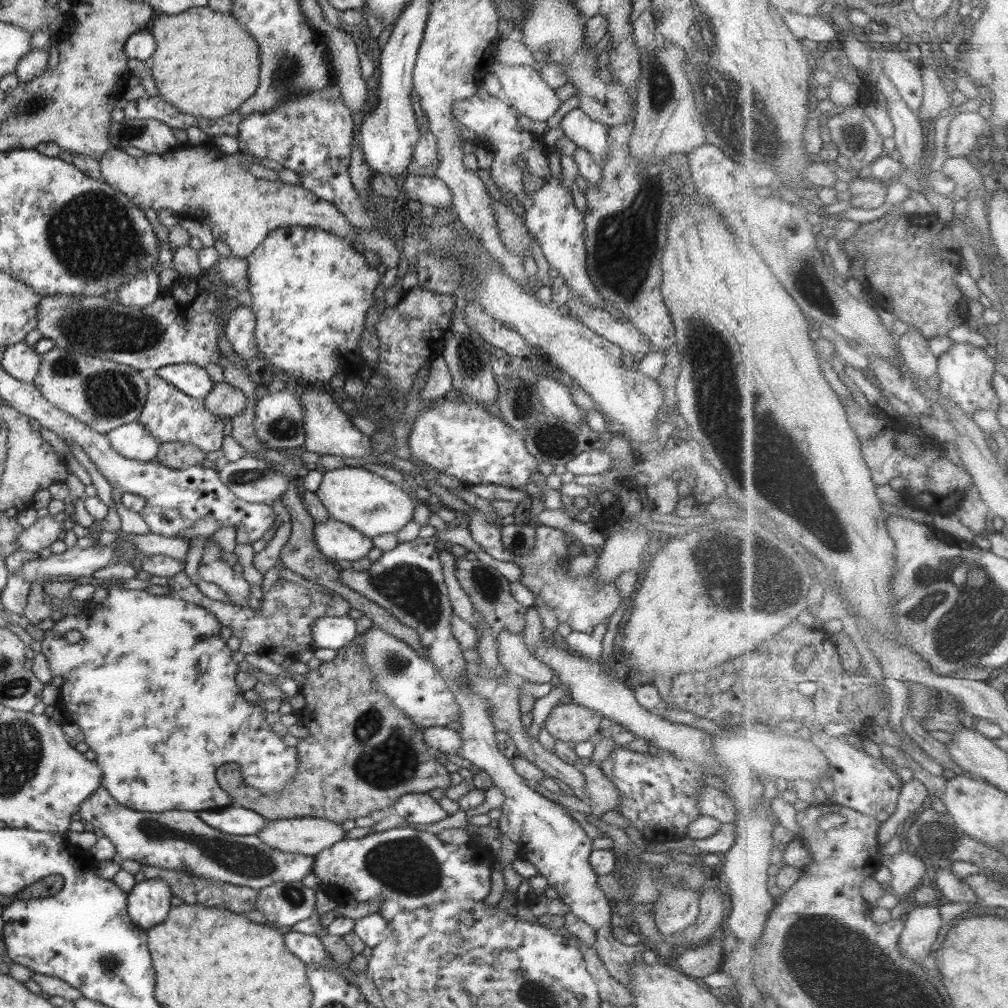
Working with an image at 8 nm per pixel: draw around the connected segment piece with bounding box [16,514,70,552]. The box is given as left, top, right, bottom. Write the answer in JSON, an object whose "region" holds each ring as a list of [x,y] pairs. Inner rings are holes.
{"region":[[[49,514],[38,518],[30,527],[25,528],[17,537],[16,544],[22,552],[38,552],[49,547],[52,542],[62,539],[70,525],[60,523]]]}

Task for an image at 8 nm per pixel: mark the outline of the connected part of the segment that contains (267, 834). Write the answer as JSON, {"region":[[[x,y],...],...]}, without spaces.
{"region":[[[289,818],[266,821],[255,834],[264,844],[290,854],[314,857],[344,839],[341,824],[324,818]]]}

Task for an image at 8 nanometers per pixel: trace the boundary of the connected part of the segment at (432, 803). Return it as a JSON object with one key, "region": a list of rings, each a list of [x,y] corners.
{"region":[[[428,793],[403,794],[393,806],[398,816],[414,824],[434,824],[449,816]]]}

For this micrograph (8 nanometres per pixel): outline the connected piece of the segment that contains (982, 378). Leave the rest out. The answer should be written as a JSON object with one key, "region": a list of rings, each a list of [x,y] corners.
{"region":[[[958,342],[952,348],[939,356],[939,371],[941,379],[940,389],[942,395],[958,407],[967,412],[970,418],[974,418],[979,410],[998,410],[1000,398],[995,385],[997,376],[1000,374],[998,358],[992,358],[988,350],[970,342]]]}

